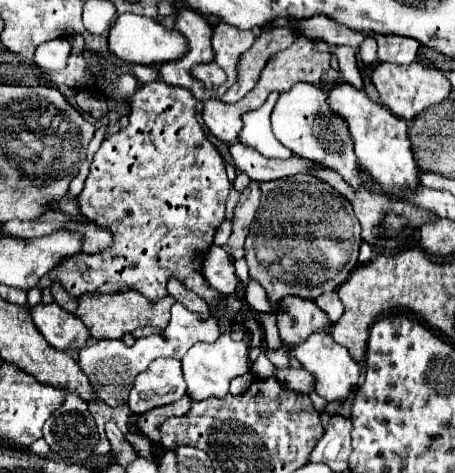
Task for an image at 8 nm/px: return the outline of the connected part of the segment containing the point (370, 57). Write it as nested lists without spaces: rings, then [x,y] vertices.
[[[366,36],[366,40],[360,44],[358,48],[358,54],[360,54],[360,60],[366,62],[366,64],[376,64],[378,62],[378,56],[376,56],[376,42],[372,40],[372,36]]]

